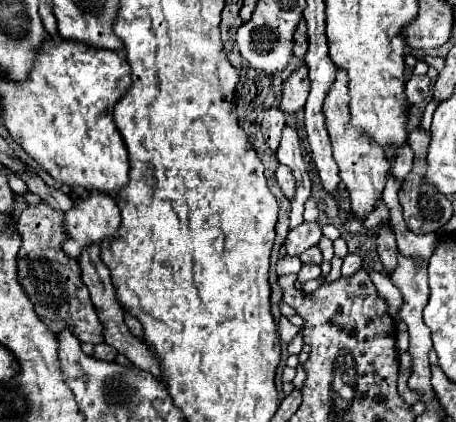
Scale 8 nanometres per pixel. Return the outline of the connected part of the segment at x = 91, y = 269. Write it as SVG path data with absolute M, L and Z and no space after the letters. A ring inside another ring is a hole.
M94 245L94 247L86 247L86 251L82 251L80 259L78 259L80 267L82 267L82 281L84 285L88 287L90 291L90 299L96 307L96 313L104 325L104 339L108 345L112 345L118 353L124 353L136 367L140 369L146 369L150 371L154 377L160 377L158 373L158 359L154 357L154 353L150 351L150 347L144 343L144 341L138 341L126 327L124 323L124 311L120 309L118 301L116 301L116 293L114 293L114 285L112 285L112 279L110 279L110 271L108 267L100 261L100 247Z

